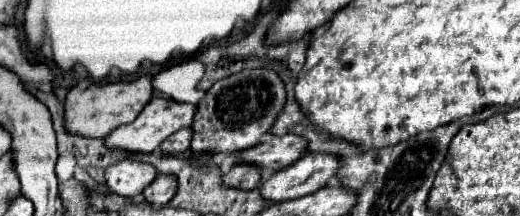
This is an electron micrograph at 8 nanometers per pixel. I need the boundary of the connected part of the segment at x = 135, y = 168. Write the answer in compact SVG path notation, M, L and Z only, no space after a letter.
M122 159L120 163L106 169L106 183L110 191L122 197L140 195L158 175L158 171L150 163L142 163L136 159Z

